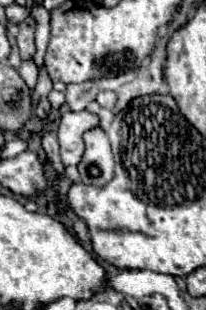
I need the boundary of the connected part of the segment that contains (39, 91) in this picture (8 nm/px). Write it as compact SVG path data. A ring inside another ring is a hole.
M42 65L42 67L40 67L40 73L38 73L38 85L36 85L36 89L32 91L32 105L36 107L38 99L40 99L40 97L46 97L50 91L52 91L52 81L50 81L50 77L48 77L46 65Z

